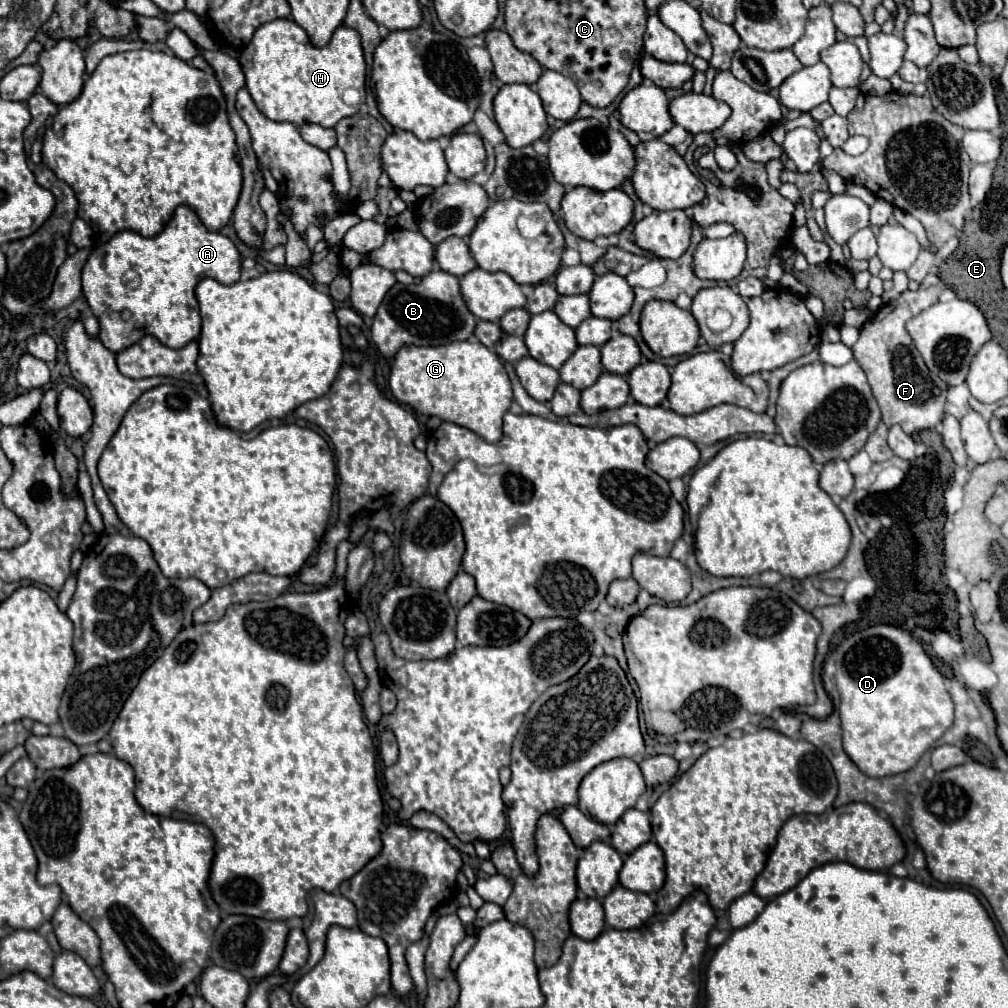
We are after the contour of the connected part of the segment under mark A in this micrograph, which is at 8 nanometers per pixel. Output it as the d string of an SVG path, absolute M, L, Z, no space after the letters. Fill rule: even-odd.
M179 206L173 218L163 228L163 232L159 232L157 236L145 238L135 232L117 232L109 242L93 248L81 270L83 296L91 312L99 320L99 340L103 340L103 346L115 354L139 342L143 336L155 336L161 344L169 348L183 348L201 332L201 316L195 300L195 286L203 278L213 278L221 284L233 284L239 280L239 274L241 264L235 244L219 232L205 230L201 220L189 206ZM121 310L129 310L133 316L129 320L121 320Z

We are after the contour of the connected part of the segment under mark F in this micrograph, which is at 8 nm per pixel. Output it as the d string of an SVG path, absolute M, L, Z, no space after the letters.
M935 286L917 292L905 290L897 300L883 304L877 314L863 324L859 340L851 348L855 360L865 370L867 382L881 408L881 418L885 426L899 424L907 434L935 428L945 414L943 408L947 402L949 386L945 386L945 382L941 382L941 378L937 378L937 374L933 374L925 366L909 332L905 330L905 322L935 304L937 296L939 290Z

